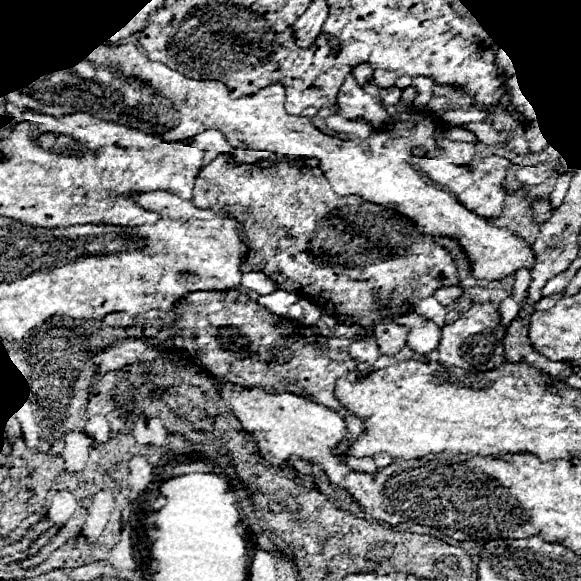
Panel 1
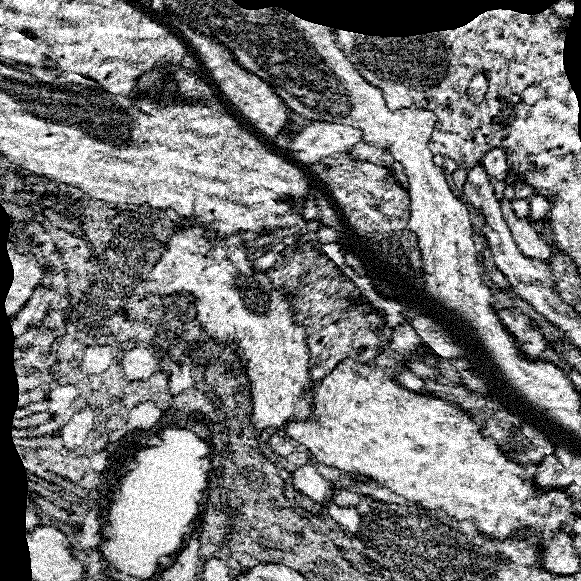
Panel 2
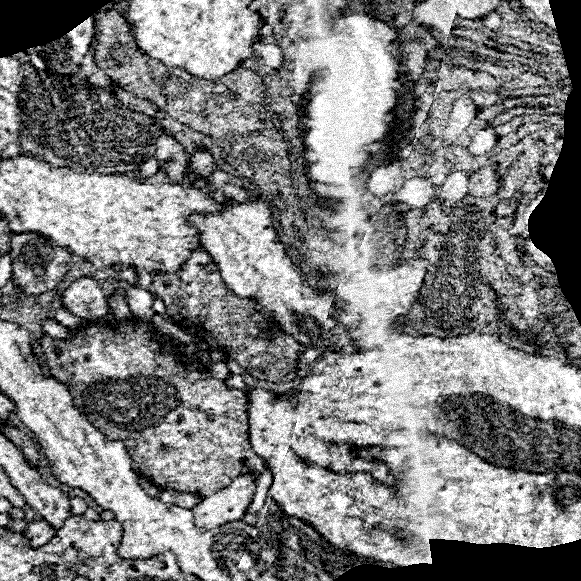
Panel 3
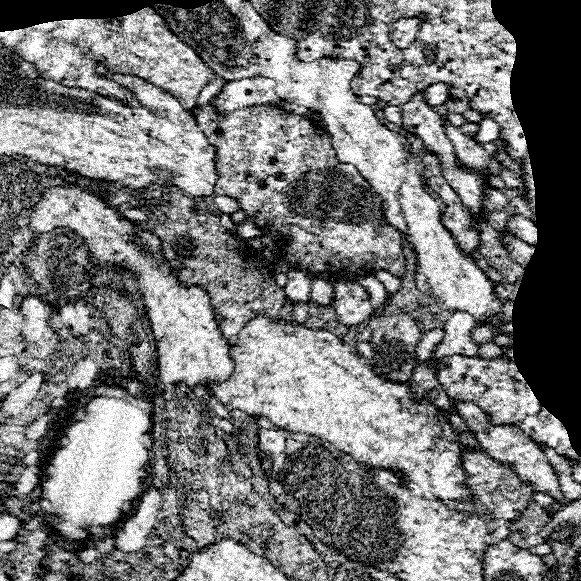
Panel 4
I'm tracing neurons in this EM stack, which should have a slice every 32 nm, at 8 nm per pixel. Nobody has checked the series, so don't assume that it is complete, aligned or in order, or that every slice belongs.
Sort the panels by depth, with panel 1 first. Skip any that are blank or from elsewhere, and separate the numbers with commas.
1, 4, 3, 2

